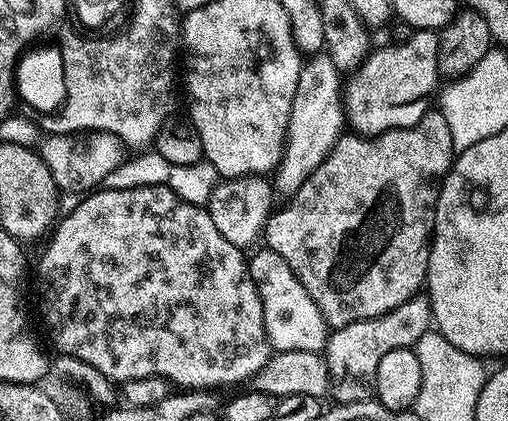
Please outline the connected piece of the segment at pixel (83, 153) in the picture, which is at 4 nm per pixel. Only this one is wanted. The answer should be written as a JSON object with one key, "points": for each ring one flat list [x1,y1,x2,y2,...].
{"points":[[95,131,79,133,53,133,47,136,38,147,40,158,50,167,56,188,65,194,84,195,103,186,111,173,117,172,126,160,126,146,113,133]]}

